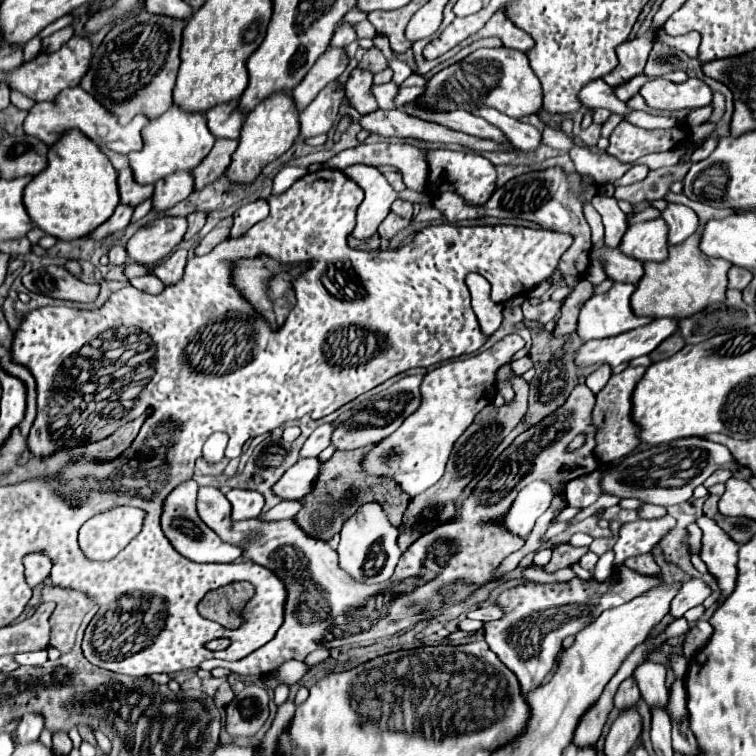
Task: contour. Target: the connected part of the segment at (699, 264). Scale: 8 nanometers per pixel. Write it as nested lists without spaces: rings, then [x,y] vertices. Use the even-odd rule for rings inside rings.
[[[684,199],[684,203],[688,207],[692,207],[696,211],[696,215],[700,217],[698,231],[694,235],[690,235],[686,241],[672,245],[666,261],[662,261],[662,263],[646,261],[644,263],[646,273],[640,279],[638,289],[632,295],[632,307],[634,307],[636,315],[682,319],[686,315],[694,315],[694,313],[702,311],[702,307],[706,307],[710,303],[718,303],[718,301],[724,299],[724,293],[726,293],[726,287],[728,287],[726,273],[732,267],[732,263],[726,261],[726,259],[704,255],[698,245],[700,245],[700,237],[702,237],[702,229],[706,225],[706,221],[722,219],[722,217],[728,217],[728,215],[738,213],[738,211],[716,209],[716,207],[710,207],[706,203],[696,203],[696,201],[688,201],[688,199]]]

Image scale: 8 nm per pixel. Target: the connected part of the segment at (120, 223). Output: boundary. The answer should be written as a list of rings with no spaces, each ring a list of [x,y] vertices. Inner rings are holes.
[[[120,203],[120,205],[116,207],[114,215],[112,215],[106,223],[102,223],[102,227],[98,227],[98,231],[94,231],[94,235],[90,235],[90,237],[92,237],[92,239],[102,239],[102,237],[106,237],[106,235],[110,235],[110,233],[114,233],[114,231],[122,231],[122,229],[130,223],[132,213],[134,213],[134,207]]]

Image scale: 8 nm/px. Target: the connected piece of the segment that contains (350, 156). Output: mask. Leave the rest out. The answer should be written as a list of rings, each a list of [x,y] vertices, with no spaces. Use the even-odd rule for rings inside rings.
[[[376,143],[376,145],[358,145],[354,149],[346,149],[332,157],[326,167],[344,171],[348,165],[364,163],[372,167],[394,165],[404,177],[406,187],[412,191],[424,191],[428,187],[428,163],[426,151],[414,145],[404,143]]]

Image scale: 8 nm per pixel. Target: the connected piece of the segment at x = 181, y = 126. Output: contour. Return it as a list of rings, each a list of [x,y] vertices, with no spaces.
[[[176,103],[158,119],[150,119],[150,123],[142,129],[142,139],[144,139],[144,147],[128,155],[130,167],[134,171],[134,179],[138,179],[138,183],[156,183],[158,179],[174,171],[194,169],[210,153],[216,141],[202,113],[188,113],[180,109]]]

